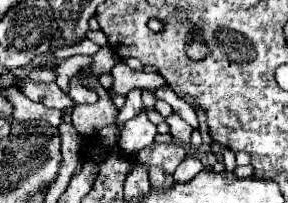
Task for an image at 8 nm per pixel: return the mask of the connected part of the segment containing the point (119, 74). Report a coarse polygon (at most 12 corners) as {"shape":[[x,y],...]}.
{"shape":[[124,61],[111,70],[112,91],[126,96],[134,88],[167,85],[159,73],[131,70]]}

